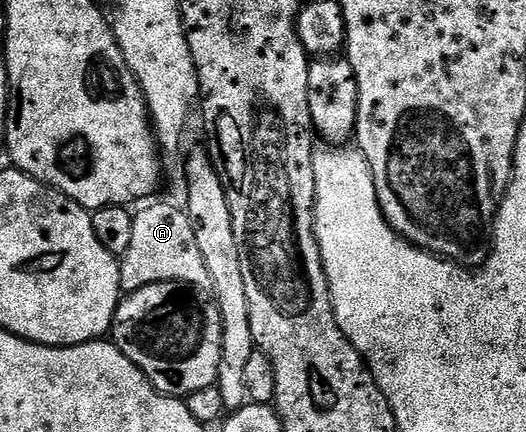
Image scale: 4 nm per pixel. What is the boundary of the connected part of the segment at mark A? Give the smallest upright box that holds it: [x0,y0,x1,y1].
[119,202,212,296]

